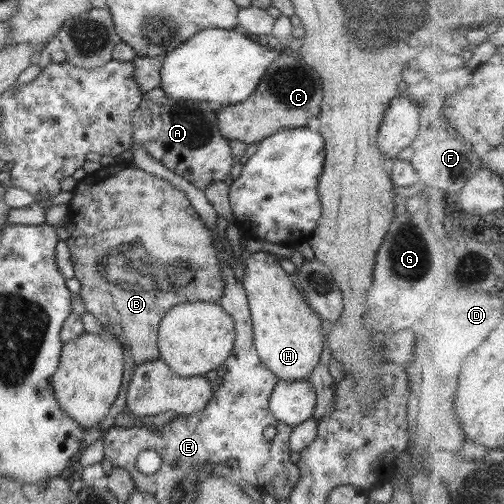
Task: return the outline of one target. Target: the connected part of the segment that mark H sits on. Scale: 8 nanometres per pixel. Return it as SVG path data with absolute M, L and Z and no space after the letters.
M258 252L245 261L246 271L241 282L251 310L253 342L263 366L279 380L307 380L320 365L320 354L324 350L322 321L308 307L293 276L280 267L278 260Z

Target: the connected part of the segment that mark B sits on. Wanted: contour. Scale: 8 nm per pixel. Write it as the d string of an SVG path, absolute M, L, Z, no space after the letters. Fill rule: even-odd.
M116 162L114 165L102 166L100 169L87 174L82 180L77 181L71 201L68 203L68 219L76 225L71 233L67 244L72 252L72 264L74 264L75 277L80 281L79 298L84 307L91 312L102 324L106 331L116 336L120 344L125 348L127 354L131 354L135 364L144 362L155 362L159 360L160 352L157 346L159 324L168 310L184 302L214 302L218 303L224 295L225 284L222 277L221 260L219 260L219 250L213 244L212 232L205 226L190 201L186 198L184 191L178 190L168 180L150 174L143 169L133 166L131 162ZM78 238L86 238L86 244L77 246Z

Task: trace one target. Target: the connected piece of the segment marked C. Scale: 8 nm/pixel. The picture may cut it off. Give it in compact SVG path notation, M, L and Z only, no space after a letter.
M283 53L268 66L258 82L258 88L242 102L220 108L216 112L218 128L222 137L241 140L247 145L280 130L306 126L309 119L318 117L323 98L322 81L317 72L302 60L298 62L289 53Z

